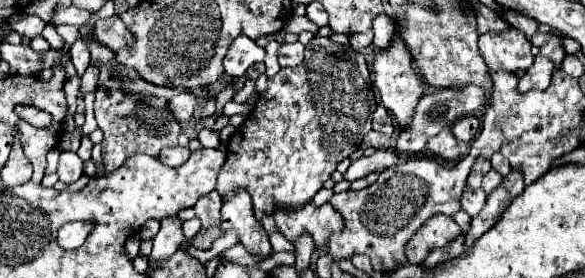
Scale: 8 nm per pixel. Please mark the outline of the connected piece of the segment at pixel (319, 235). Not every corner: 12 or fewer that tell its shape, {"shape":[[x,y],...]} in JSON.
{"shape":[[330,201],[322,207],[276,207],[272,217],[292,241],[308,231],[316,247],[344,227]]}

